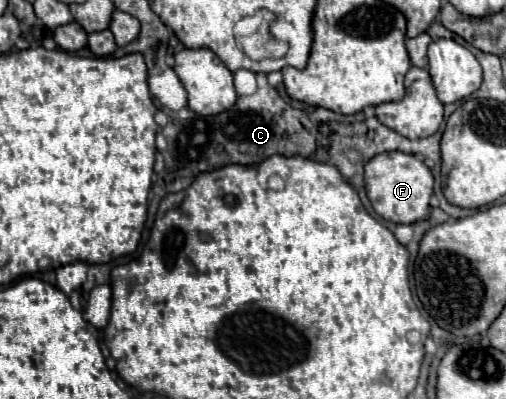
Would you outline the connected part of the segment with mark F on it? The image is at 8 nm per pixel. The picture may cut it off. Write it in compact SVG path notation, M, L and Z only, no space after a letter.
M382 152L366 164L366 192L378 216L394 224L414 224L430 218L430 196L434 188L434 176L430 168L412 154Z

